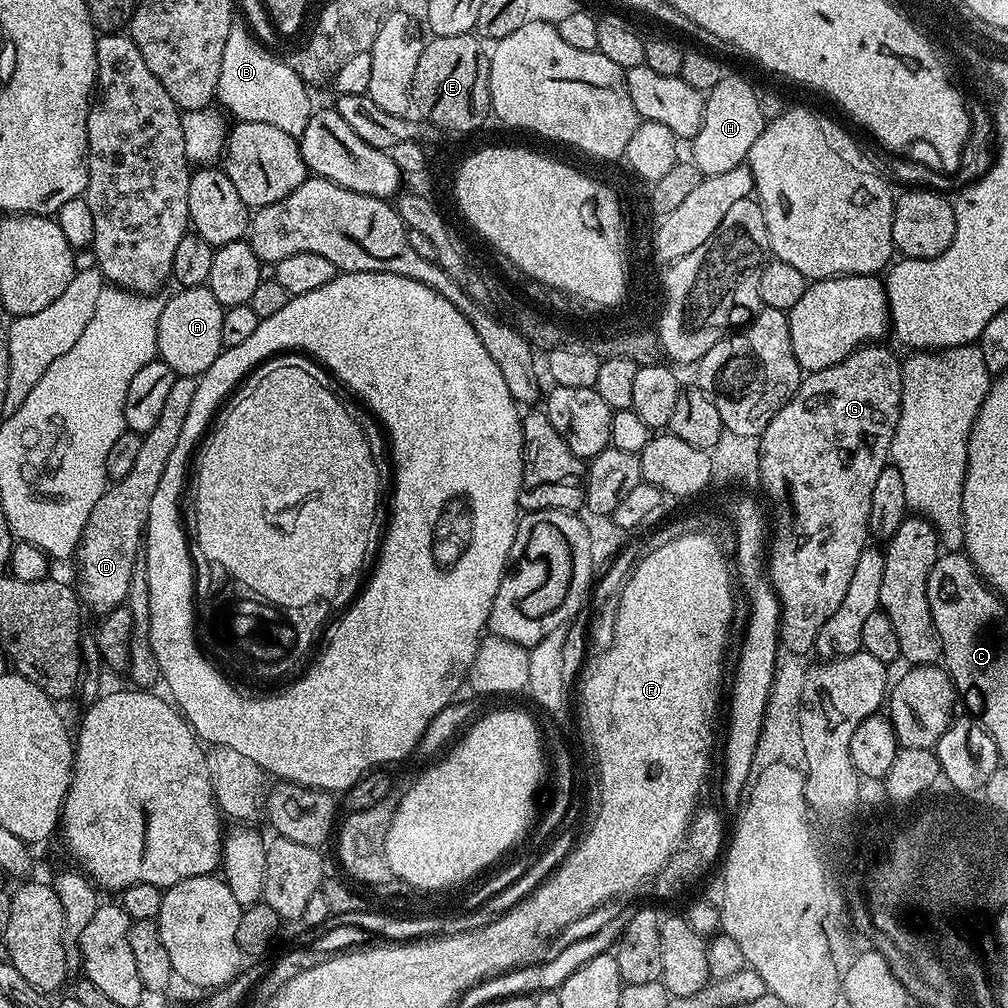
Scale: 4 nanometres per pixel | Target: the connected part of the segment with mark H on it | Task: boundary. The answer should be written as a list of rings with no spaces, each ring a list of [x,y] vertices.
[[[724,74],[716,86],[706,92],[702,130],[690,141],[690,160],[696,164],[703,177],[726,174],[726,170],[741,167],[750,154],[750,146],[758,142],[764,120],[757,89],[740,76]]]

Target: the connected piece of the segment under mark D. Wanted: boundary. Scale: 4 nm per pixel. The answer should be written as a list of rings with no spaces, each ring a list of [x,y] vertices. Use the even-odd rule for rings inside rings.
[[[177,376],[162,405],[158,423],[142,435],[142,447],[130,474],[109,483],[102,498],[98,498],[98,506],[90,510],[90,518],[82,530],[80,544],[76,547],[75,583],[78,585],[79,599],[87,607],[89,604],[97,614],[121,607],[127,601],[130,578],[137,571],[138,557],[142,552],[144,523],[148,517],[150,498],[154,498],[154,490],[158,490],[158,482],[162,479],[162,470],[166,470],[166,461],[170,459],[174,446],[178,446],[182,425],[186,423],[186,413],[190,411],[194,398],[196,382],[195,376]]]

